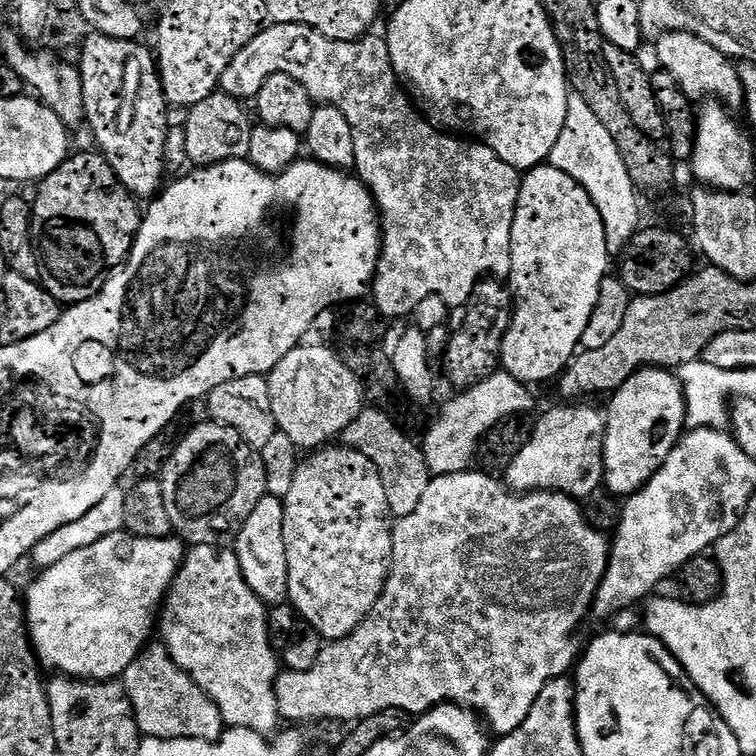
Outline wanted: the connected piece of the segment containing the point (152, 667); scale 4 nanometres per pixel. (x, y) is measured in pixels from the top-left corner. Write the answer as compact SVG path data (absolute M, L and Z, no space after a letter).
M162 642L149 643L140 651L138 658L134 658L134 662L130 662L124 671L122 683L132 703L141 737L153 736L159 740L219 740L226 731L218 706L196 685L190 674L177 666L174 658L170 658L168 647Z

